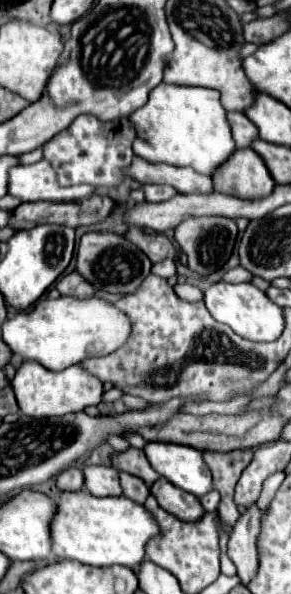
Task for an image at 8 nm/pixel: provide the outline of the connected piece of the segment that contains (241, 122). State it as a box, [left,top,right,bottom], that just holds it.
[227,113,259,149]

